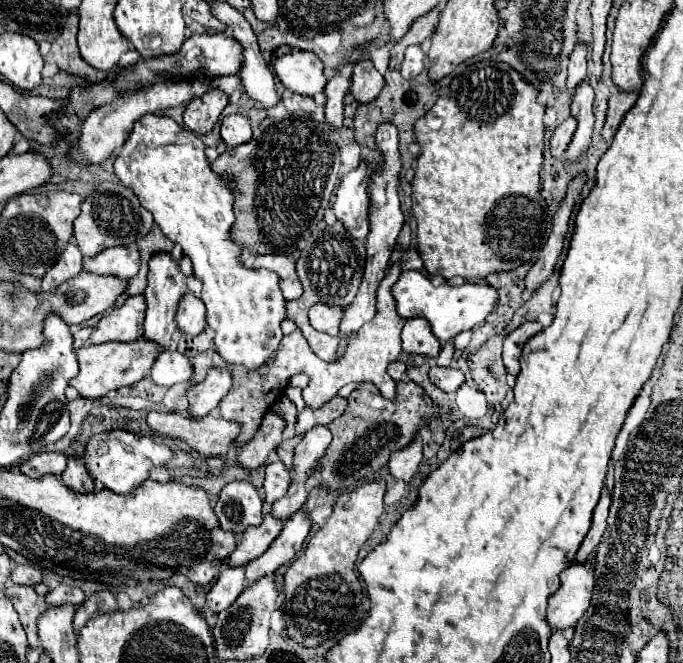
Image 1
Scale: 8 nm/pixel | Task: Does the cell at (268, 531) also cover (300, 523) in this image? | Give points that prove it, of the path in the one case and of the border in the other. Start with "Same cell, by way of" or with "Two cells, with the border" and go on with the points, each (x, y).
Two cells, with the border (245, 566), (250, 561), (261, 557), (268, 550), (272, 541), (282, 531), (283, 522)

